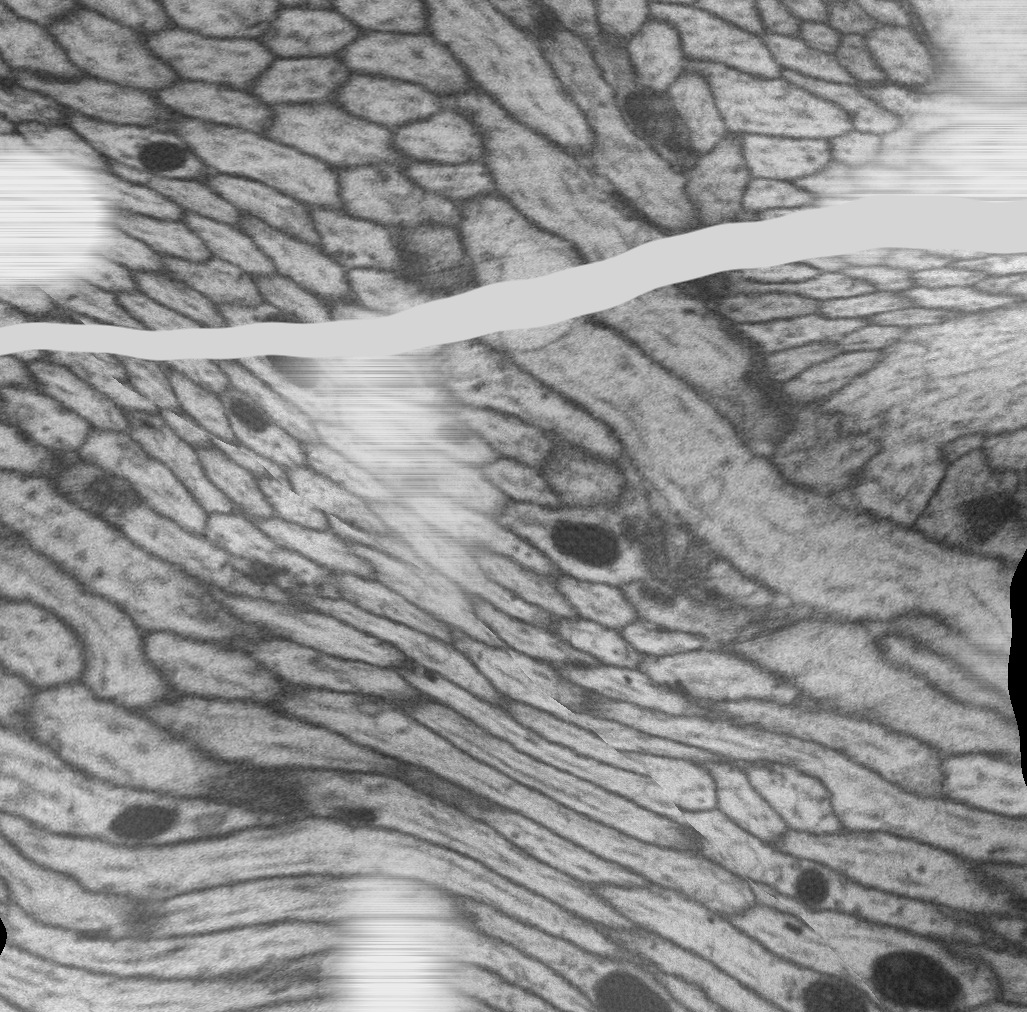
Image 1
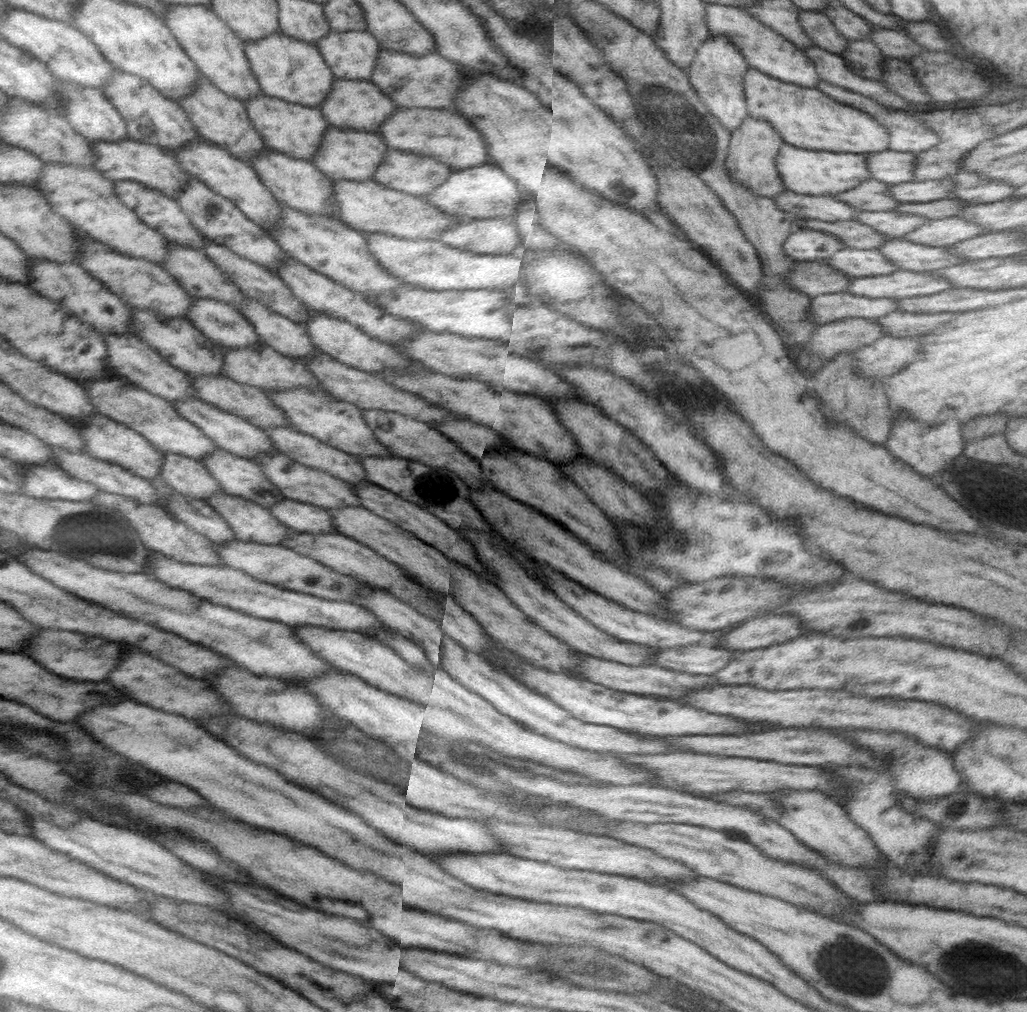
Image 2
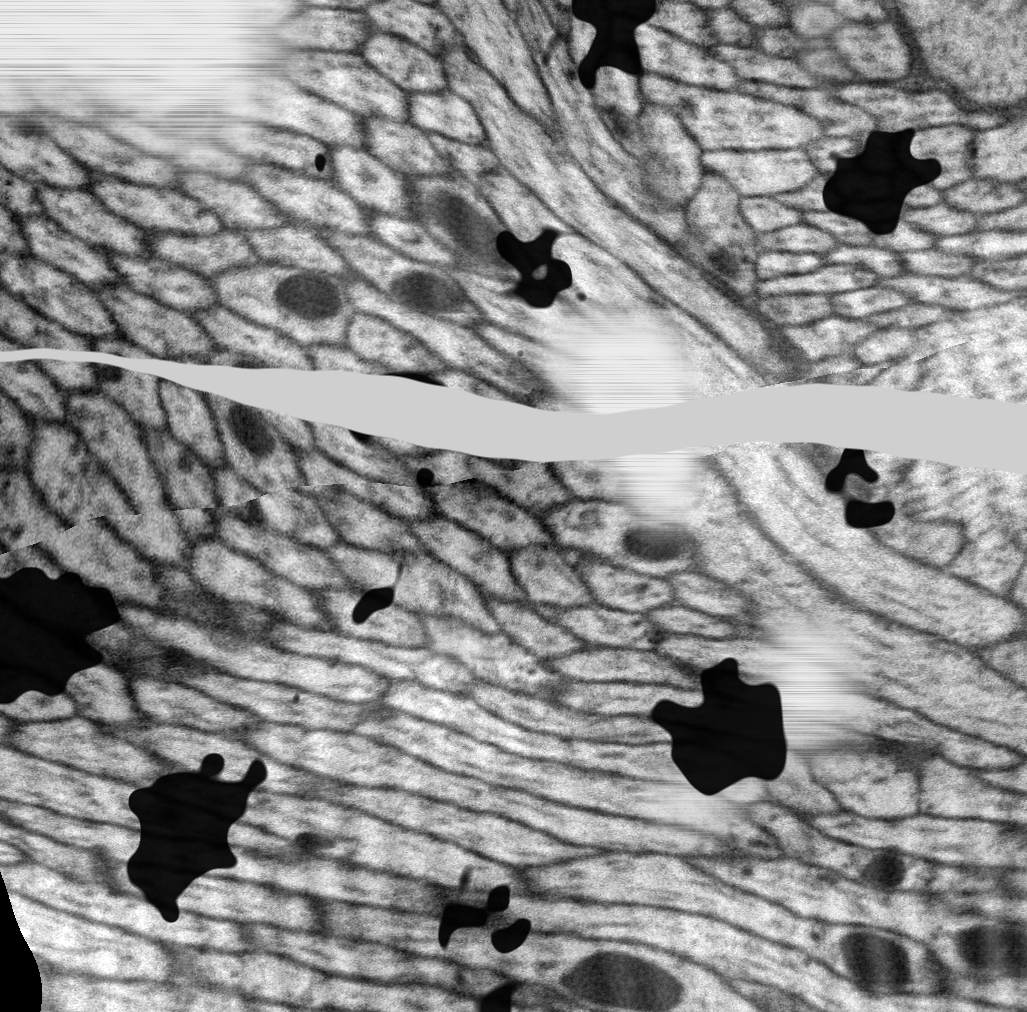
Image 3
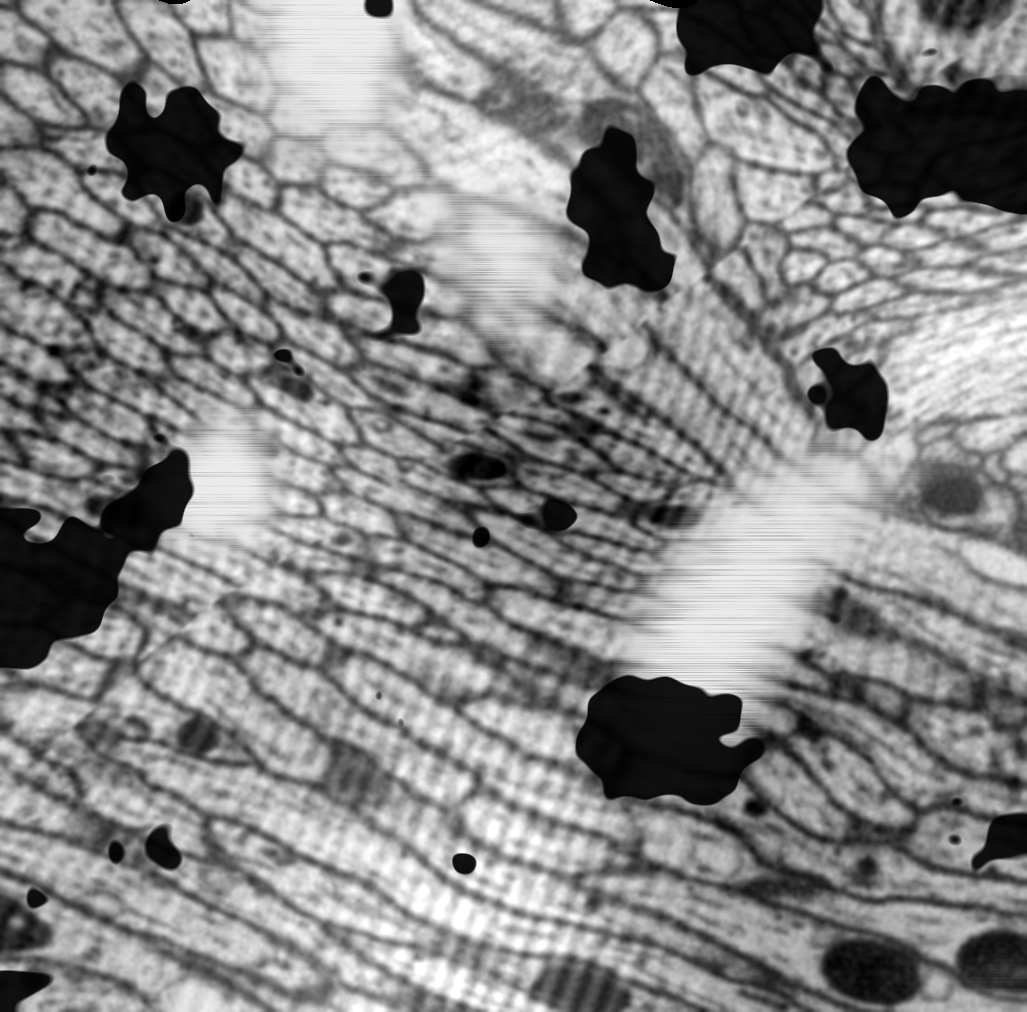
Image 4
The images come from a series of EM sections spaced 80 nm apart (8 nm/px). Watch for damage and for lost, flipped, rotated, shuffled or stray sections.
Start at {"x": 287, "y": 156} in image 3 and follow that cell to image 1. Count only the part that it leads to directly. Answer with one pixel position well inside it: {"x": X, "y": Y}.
{"x": 270, "y": 206}

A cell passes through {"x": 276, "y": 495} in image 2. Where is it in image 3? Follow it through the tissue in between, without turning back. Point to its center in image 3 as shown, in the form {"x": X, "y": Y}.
{"x": 186, "y": 413}

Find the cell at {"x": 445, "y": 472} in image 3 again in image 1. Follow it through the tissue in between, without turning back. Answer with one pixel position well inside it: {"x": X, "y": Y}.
{"x": 464, "y": 485}

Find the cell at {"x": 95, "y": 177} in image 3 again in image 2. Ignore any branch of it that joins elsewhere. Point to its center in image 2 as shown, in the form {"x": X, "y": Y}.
{"x": 223, "y": 323}

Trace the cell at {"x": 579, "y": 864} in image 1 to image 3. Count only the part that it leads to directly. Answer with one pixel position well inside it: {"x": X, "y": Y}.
{"x": 513, "y": 844}

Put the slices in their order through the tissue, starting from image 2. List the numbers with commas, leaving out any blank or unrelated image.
2, 4, 1, 3

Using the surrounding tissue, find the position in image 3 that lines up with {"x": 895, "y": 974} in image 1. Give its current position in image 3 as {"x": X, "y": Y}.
{"x": 982, "y": 943}

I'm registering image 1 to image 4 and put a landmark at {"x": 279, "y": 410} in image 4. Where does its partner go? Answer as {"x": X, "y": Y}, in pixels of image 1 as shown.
{"x": 275, "y": 387}

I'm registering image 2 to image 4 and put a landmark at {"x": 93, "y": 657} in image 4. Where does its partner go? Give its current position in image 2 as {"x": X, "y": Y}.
{"x": 49, "y": 675}

